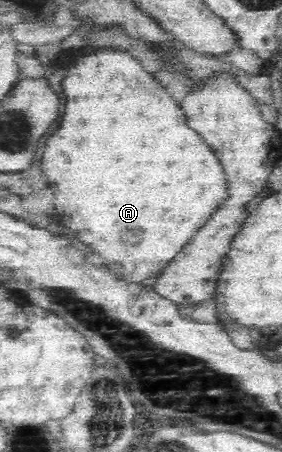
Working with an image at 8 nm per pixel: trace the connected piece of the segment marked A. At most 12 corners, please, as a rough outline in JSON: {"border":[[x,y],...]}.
{"border":[[134,57],[64,59],[53,214],[143,284],[226,198]]}

